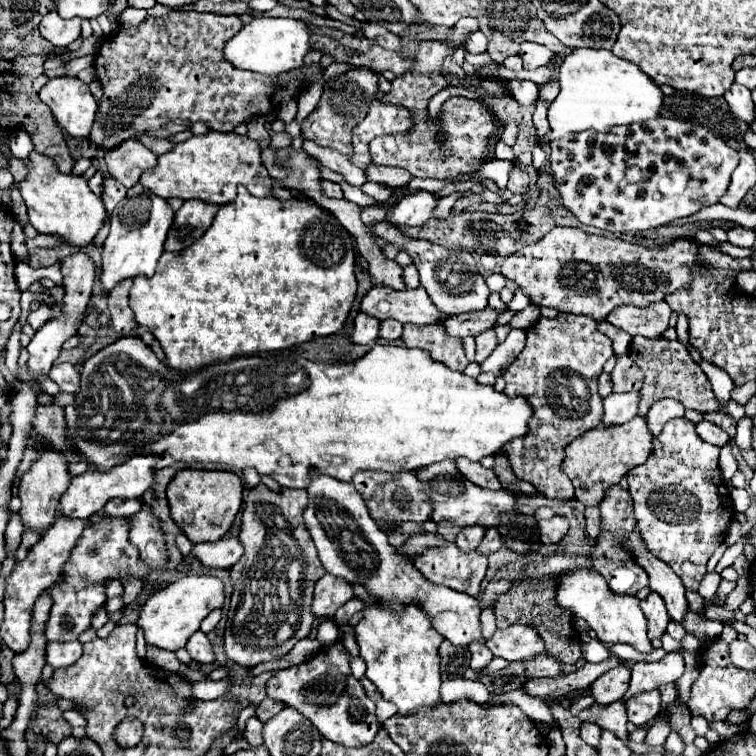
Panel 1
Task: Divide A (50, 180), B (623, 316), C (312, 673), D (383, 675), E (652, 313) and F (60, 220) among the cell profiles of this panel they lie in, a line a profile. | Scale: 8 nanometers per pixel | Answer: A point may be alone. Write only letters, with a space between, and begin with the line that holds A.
A F
B E
C
D

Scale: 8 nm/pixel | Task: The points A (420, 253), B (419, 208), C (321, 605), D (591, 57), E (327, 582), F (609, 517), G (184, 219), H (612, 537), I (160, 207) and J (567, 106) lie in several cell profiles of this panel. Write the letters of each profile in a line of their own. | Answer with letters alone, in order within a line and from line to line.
A
B
C E
D J
F H
G
I

